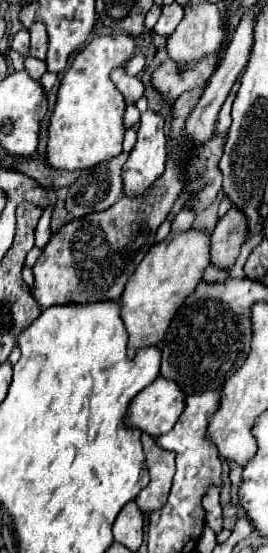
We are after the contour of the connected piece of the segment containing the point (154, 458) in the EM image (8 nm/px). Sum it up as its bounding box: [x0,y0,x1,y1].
[135,434,175,512]

